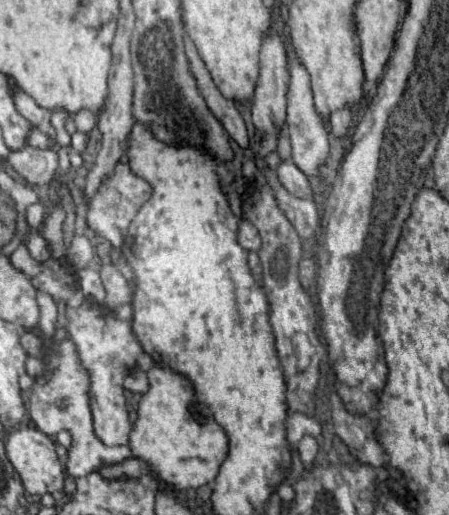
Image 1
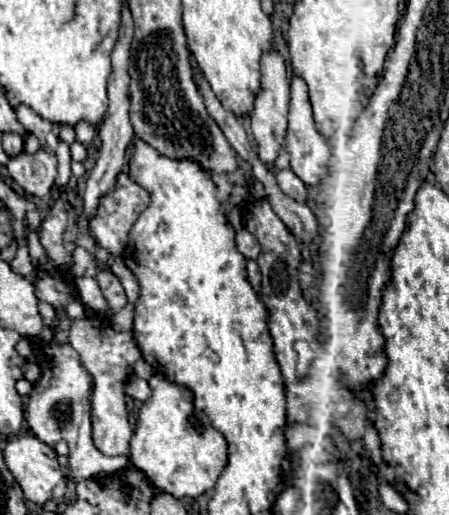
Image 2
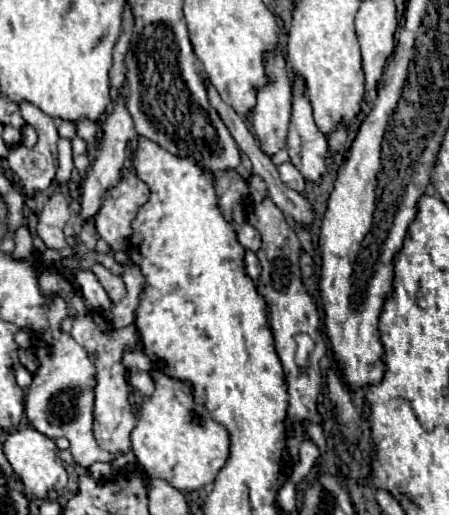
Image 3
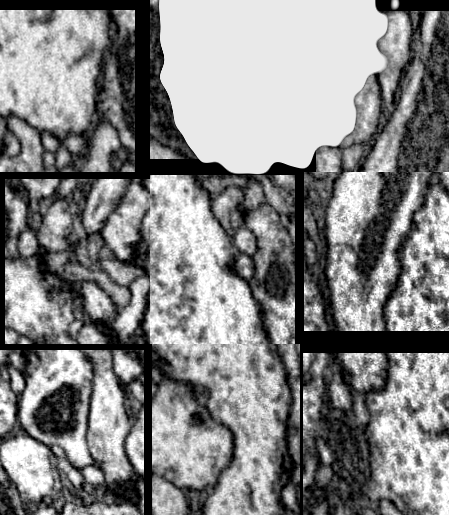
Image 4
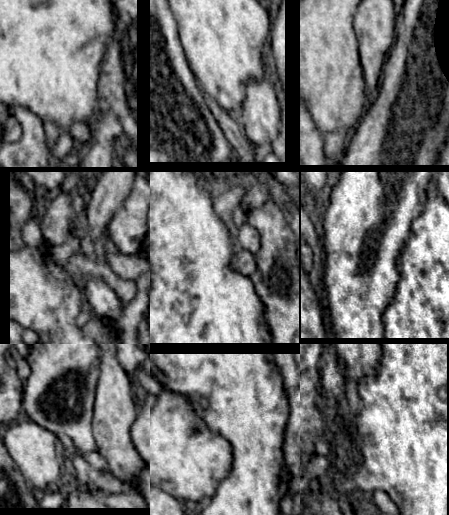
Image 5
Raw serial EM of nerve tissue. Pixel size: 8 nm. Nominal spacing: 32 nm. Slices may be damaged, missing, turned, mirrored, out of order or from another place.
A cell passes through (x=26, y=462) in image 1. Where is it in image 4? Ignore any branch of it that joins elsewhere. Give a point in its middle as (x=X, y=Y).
(x=32, y=466)

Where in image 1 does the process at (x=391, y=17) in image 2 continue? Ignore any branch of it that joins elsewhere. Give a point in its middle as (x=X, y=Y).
(x=377, y=18)

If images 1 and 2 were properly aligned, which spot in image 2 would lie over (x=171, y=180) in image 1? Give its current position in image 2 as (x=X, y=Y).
(x=170, y=188)

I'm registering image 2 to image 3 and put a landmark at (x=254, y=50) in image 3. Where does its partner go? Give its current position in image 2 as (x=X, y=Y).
(x=253, y=58)

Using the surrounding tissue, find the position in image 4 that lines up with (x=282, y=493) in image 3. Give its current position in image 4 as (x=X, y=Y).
(x=284, y=493)

